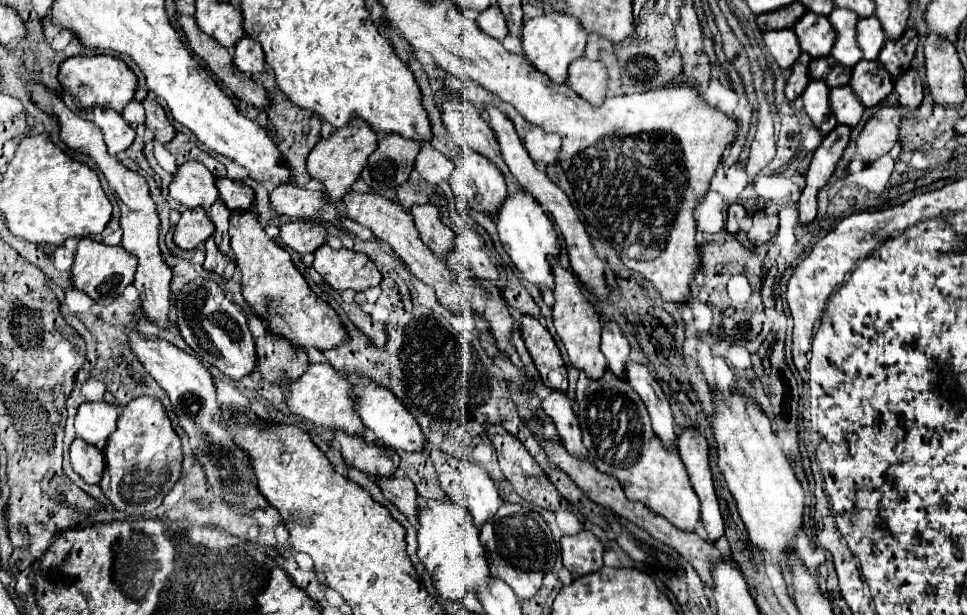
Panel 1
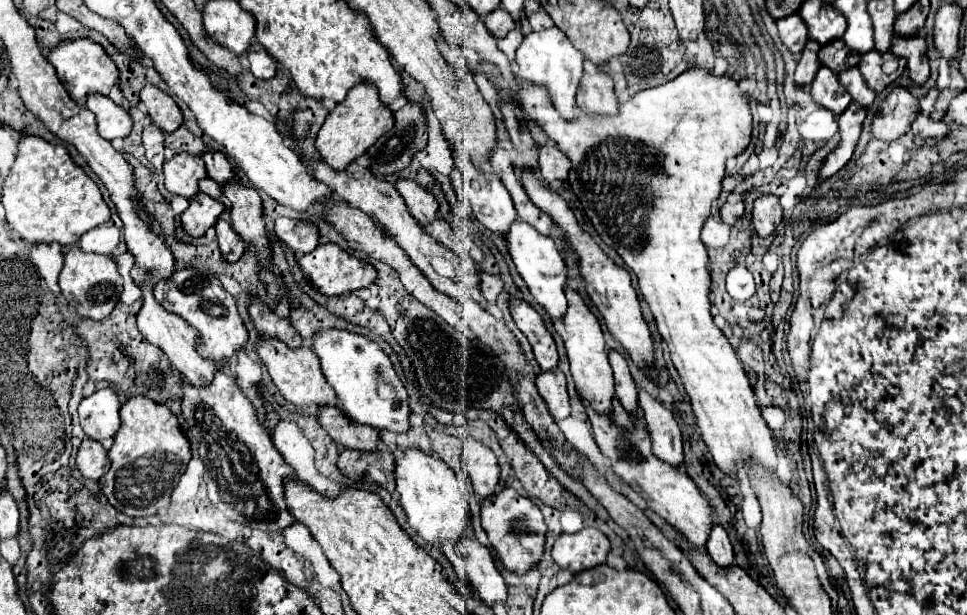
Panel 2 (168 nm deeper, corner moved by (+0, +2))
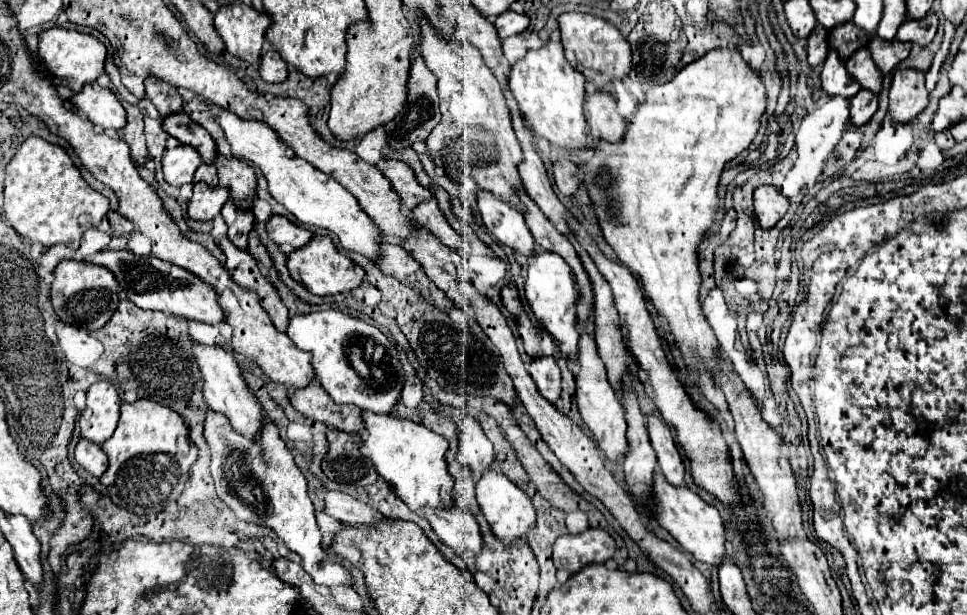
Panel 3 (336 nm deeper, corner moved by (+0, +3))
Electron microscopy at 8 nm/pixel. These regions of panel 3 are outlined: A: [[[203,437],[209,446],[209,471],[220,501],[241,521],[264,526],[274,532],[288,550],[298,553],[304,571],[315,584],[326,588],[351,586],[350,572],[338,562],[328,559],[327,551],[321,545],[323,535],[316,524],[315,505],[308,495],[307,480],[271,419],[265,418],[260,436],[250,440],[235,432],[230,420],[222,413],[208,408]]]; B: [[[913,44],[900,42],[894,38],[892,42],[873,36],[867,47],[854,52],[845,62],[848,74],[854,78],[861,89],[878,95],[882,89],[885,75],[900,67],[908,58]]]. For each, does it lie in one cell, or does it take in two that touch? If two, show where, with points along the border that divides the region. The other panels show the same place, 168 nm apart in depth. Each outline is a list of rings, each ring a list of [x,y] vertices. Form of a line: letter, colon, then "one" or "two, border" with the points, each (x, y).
A: one
B: two, border (867, 47), (875, 66), (883, 75)

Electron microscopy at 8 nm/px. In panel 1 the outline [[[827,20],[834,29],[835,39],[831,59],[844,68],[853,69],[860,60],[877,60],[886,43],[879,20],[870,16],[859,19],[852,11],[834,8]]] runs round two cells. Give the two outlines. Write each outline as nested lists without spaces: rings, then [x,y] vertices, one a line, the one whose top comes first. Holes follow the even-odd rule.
[[[834,8],[827,20],[834,29],[835,39],[831,49],[831,59],[844,68],[853,69],[863,59],[862,51],[857,44],[857,23],[859,17],[844,8]]]
[[[873,16],[859,19],[856,31],[857,44],[859,51],[862,51],[863,59],[877,60],[883,44],[886,43],[882,27],[879,27],[879,20]]]

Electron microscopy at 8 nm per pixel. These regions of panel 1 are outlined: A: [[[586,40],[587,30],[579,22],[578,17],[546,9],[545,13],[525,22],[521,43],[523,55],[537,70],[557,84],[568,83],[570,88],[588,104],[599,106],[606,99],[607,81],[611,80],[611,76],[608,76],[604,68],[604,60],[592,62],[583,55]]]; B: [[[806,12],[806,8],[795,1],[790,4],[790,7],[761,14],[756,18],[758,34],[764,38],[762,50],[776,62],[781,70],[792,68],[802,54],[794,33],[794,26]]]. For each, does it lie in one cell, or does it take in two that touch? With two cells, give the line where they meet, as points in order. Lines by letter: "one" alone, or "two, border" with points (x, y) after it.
A: two, border (583, 55), (579, 55), (569, 65), (566, 76), (567, 82)
B: two, border (793, 29), (786, 27), (760, 34)

